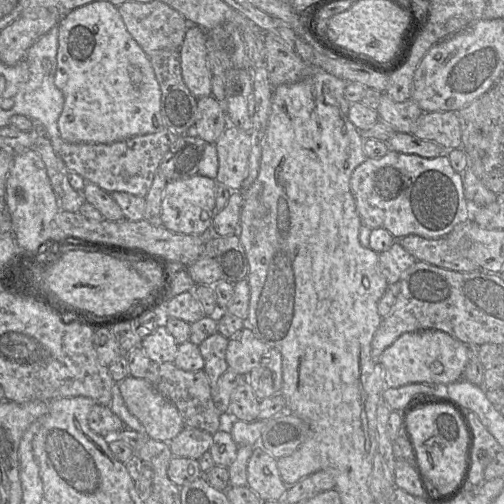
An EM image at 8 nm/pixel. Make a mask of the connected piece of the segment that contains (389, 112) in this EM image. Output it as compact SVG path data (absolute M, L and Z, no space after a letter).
M382 93L376 108L379 118L393 127L396 132L410 133L414 123L423 111L416 101L394 101L388 94Z

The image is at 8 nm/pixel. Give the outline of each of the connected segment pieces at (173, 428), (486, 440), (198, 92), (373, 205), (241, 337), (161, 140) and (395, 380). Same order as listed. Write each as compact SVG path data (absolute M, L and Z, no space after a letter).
M129 375L118 384L128 410L144 426L148 438L170 443L184 429L176 406L147 379Z
M466 411L472 431L470 474L467 488L476 488L484 482L484 470L495 455L502 451L496 439L481 423L477 415Z
M190 25L179 49L184 83L197 99L211 95L206 42L207 31Z
M389 150L379 159L367 158L353 171L350 187L362 225L372 229L385 228L395 239L410 234L425 238L445 237L457 225L470 219L470 208L464 196L462 174L452 168L448 151L444 151L443 155L437 157L424 158L416 154Z
M244 327L229 339L226 349L228 369L232 369L247 379L248 374L260 365L270 349L267 344L256 337L250 328Z
M164 127L153 134L134 136L107 144L64 142L59 156L69 172L79 174L86 182L98 185L108 193L126 192L145 198L161 161L180 137Z
M424 329L403 333L386 348L380 363L384 368L386 387L400 387L409 383L435 384L444 387L462 378L469 357L469 347L447 332Z

